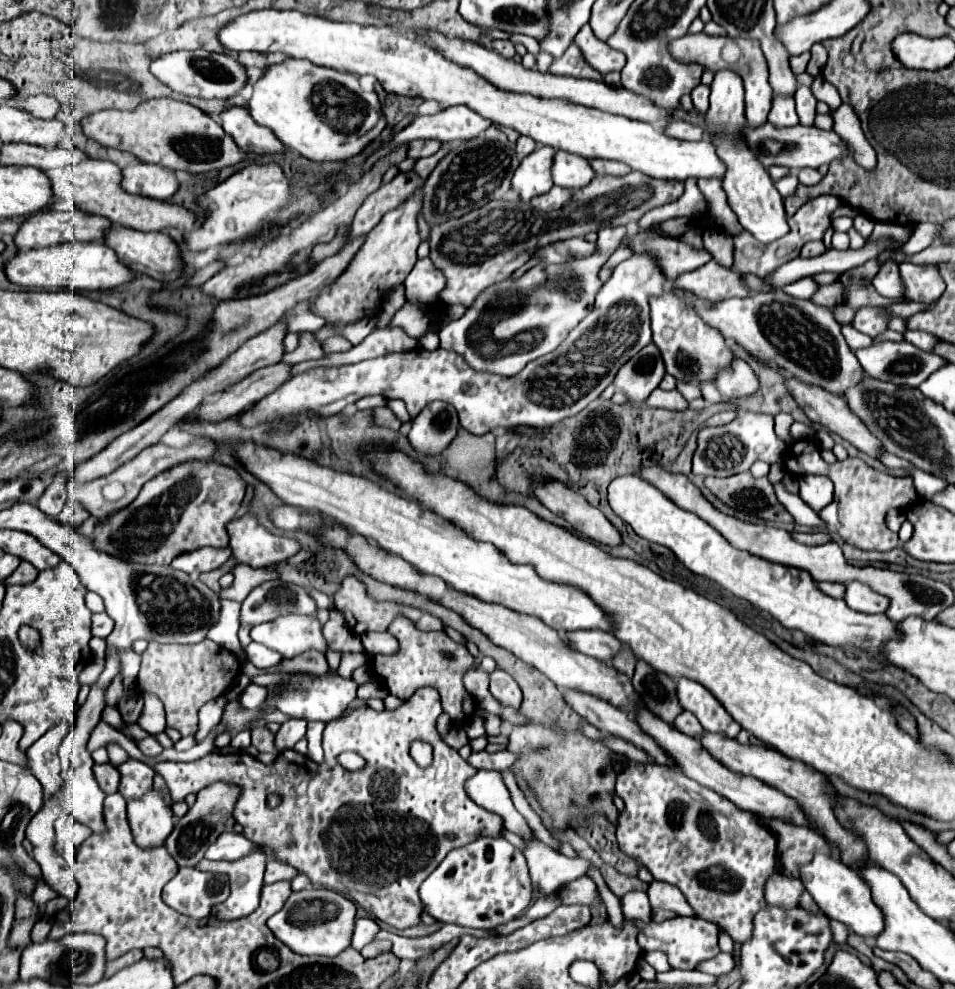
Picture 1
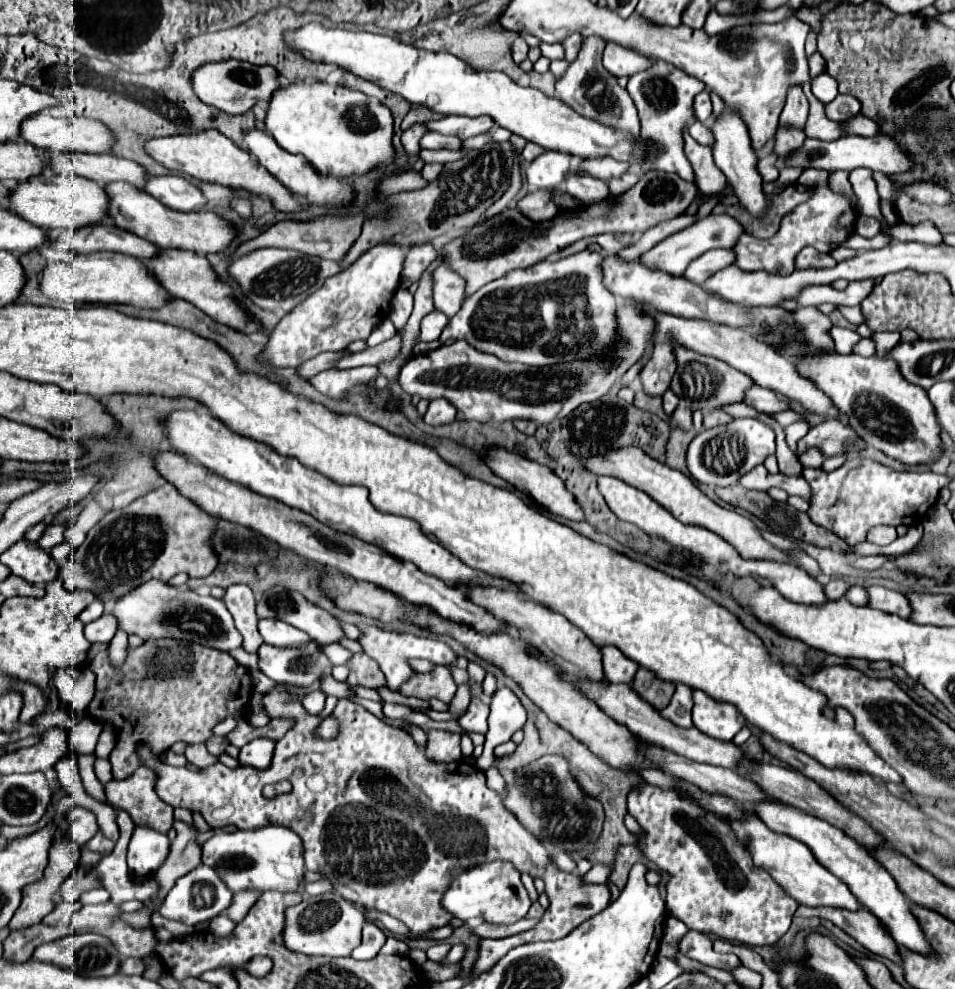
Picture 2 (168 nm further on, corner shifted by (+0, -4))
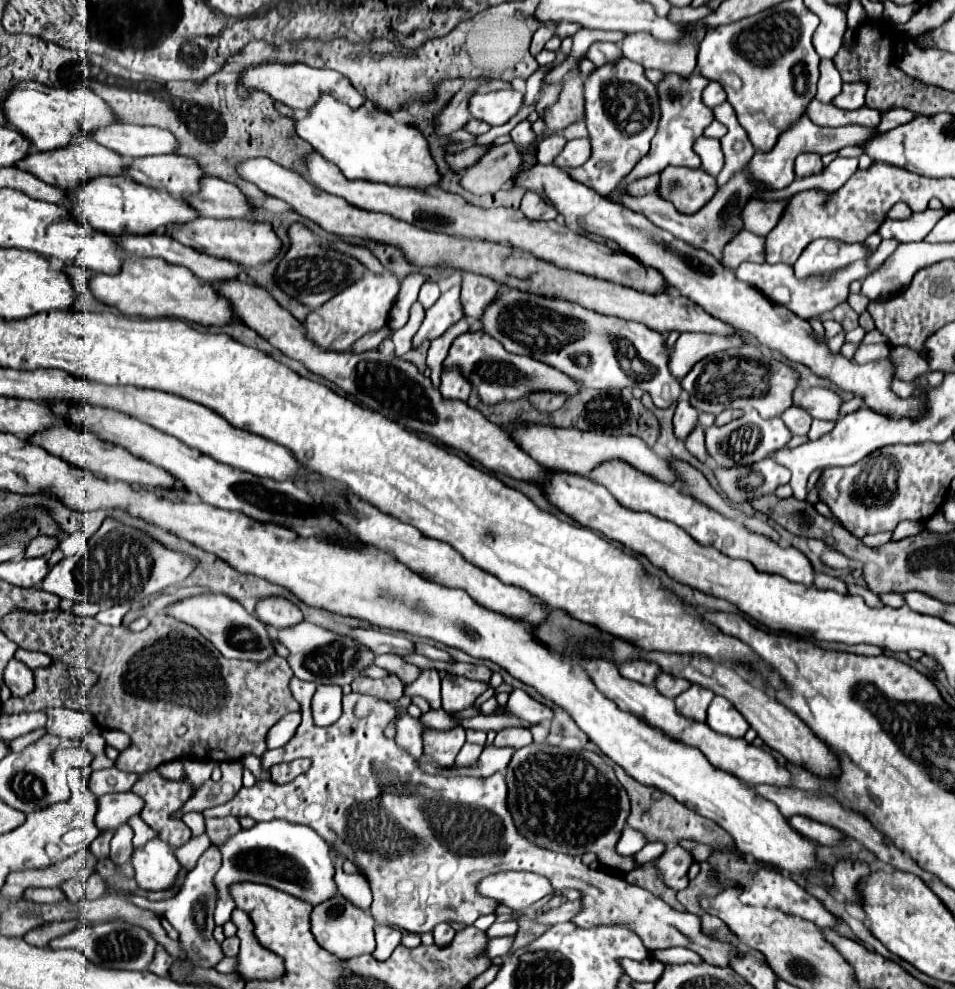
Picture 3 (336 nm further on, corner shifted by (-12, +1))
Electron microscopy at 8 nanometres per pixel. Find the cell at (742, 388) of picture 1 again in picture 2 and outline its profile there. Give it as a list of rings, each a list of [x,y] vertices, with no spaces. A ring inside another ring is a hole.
[[[750,386],[746,390],[746,398],[744,398],[744,404],[756,408],[758,412],[764,412],[764,414],[772,414],[772,412],[780,412],[780,410],[786,410],[788,404],[778,400],[776,392],[768,390],[768,388],[762,388],[762,386]]]

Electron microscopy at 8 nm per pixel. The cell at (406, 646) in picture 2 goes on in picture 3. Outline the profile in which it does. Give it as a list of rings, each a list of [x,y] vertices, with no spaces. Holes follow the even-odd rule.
[[[424,669],[422,675],[404,691],[406,697],[424,697],[432,709],[440,709],[440,677],[434,669]]]

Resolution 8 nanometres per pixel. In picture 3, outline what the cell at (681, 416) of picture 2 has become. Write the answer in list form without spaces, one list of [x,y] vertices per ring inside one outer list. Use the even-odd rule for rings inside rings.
[[[696,427],[688,439],[686,439],[686,449],[696,457],[700,459],[702,463],[708,461],[708,453],[706,453],[706,447],[704,447],[704,431],[700,427]]]

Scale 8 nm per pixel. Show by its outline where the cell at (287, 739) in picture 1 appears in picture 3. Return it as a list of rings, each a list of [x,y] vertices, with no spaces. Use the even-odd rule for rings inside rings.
[[[318,685],[312,699],[312,717],[318,727],[328,727],[340,719],[342,689],[338,685]]]

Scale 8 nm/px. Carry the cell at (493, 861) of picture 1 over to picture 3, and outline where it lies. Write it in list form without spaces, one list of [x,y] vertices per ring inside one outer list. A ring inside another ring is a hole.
[[[504,871],[494,873],[480,881],[478,891],[486,897],[498,899],[502,905],[508,905],[512,911],[524,911],[542,897],[554,893],[550,881],[538,873],[530,871]]]

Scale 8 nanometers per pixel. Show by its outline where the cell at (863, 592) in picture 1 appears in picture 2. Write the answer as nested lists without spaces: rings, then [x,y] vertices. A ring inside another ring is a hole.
[[[868,586],[866,594],[868,594],[870,608],[876,608],[876,610],[882,610],[888,614],[898,614],[900,618],[910,616],[910,604],[904,594],[900,594],[896,590],[888,590],[884,586]]]

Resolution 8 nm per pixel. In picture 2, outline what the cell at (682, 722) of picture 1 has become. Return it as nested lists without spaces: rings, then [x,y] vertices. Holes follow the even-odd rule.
[[[676,684],[676,694],[672,702],[660,714],[676,726],[692,728],[692,688],[686,684]]]

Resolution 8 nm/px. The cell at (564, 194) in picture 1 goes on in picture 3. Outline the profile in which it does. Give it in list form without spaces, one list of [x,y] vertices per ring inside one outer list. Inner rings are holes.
[[[526,193],[522,197],[522,203],[520,203],[520,211],[532,219],[532,221],[550,221],[550,219],[556,219],[558,217],[558,211],[550,205],[546,205],[542,201],[540,195],[536,193]]]

